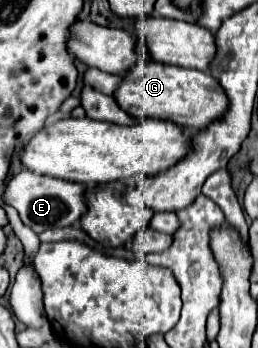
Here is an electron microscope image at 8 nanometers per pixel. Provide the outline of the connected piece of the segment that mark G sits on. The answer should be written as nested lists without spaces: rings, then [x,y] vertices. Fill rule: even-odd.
[[[141,61],[127,71],[115,93],[115,101],[133,117],[171,119],[197,131],[207,129],[211,121],[219,121],[219,117],[227,113],[227,95],[223,93],[219,81],[211,77],[211,73],[165,65],[159,61]]]

